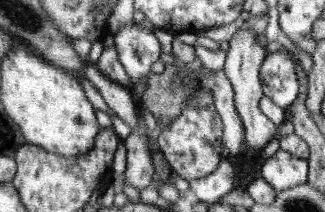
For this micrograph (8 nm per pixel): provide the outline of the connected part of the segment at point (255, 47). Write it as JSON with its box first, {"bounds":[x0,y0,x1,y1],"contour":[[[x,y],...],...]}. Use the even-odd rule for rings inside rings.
{"bounds":[224,26,277,188],"contour":[[[241,26],[229,39],[229,49],[226,51],[226,61],[224,70],[229,82],[232,83],[234,89],[234,104],[237,108],[238,114],[243,120],[243,127],[245,128],[244,138],[246,149],[241,153],[242,159],[237,167],[239,173],[237,188],[246,187],[259,174],[252,169],[254,161],[258,161],[260,153],[275,137],[277,126],[267,117],[259,107],[260,99],[264,96],[260,77],[260,68],[267,55],[266,50],[259,40],[259,34],[250,31],[245,26]]]}

